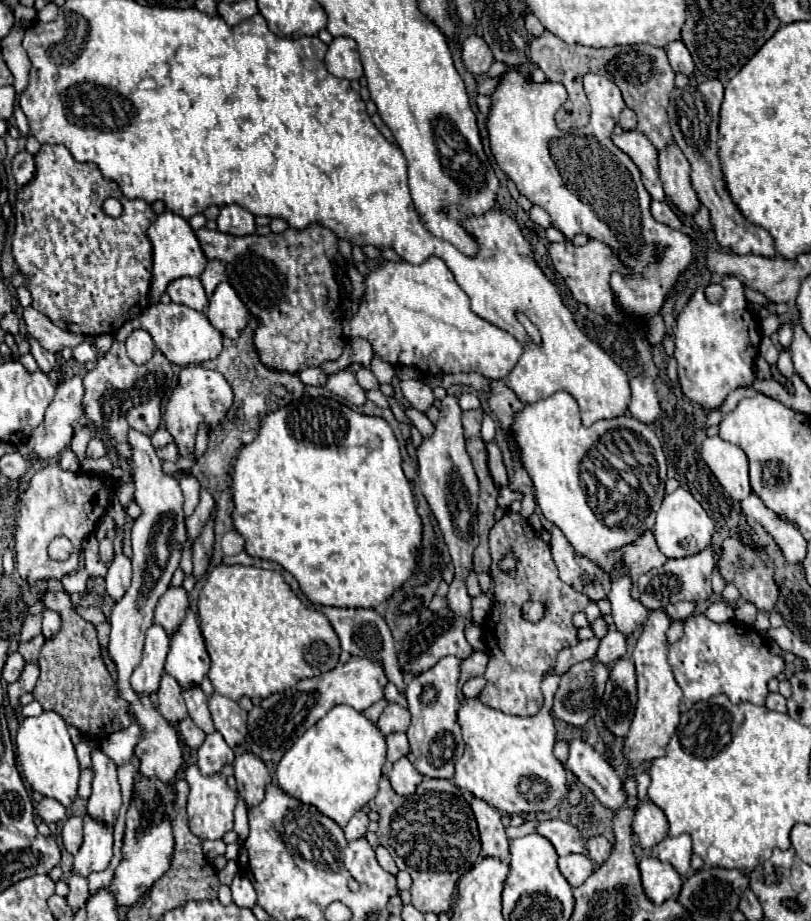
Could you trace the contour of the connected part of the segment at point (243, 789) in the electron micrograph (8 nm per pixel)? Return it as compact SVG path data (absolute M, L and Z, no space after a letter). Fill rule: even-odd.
M240 754L234 760L234 778L238 782L238 794L244 800L246 808L254 808L254 804L262 802L266 794L266 784L272 782L272 776L266 764L254 754Z

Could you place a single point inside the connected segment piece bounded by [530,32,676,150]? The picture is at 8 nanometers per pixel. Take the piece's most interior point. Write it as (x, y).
(643, 73)

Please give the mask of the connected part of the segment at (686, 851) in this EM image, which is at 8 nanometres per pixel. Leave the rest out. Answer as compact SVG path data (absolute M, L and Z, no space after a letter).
M680 834L676 838L666 836L658 846L656 846L656 856L662 862L668 862L674 866L674 870L686 878L686 872L690 870L690 856L692 856L692 840L688 834Z

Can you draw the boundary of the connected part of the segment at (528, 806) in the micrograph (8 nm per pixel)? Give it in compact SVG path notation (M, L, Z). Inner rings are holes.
M554 668L546 672L541 683L544 706L536 716L528 718L510 716L484 706L478 698L468 698L468 702L458 710L458 722L466 744L464 756L456 762L454 782L458 788L472 792L476 798L510 816L524 812L550 812L566 798L568 780L564 764L554 756L556 726L550 714L558 682L560 676Z

